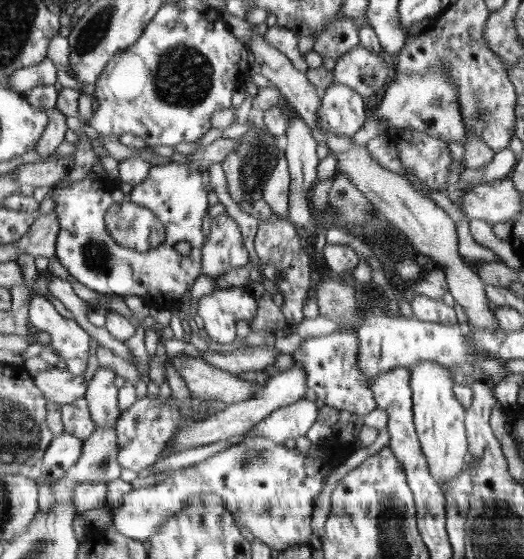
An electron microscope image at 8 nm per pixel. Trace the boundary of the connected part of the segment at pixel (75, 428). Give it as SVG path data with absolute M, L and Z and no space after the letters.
M86 398L62 406L64 431L85 441L96 430Z

